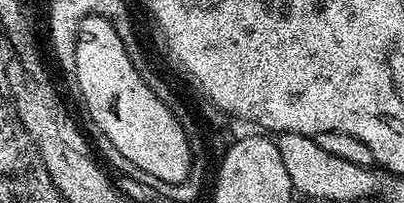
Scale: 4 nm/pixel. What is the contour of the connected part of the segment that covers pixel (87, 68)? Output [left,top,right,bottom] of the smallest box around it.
[75,16,191,186]

